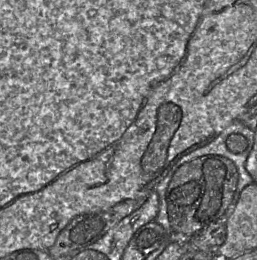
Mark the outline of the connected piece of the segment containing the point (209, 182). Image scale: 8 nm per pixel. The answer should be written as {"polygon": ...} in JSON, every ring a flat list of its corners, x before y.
{"polygon":[[208,154,177,166,166,189,167,214,175,239,187,239,225,214,238,181,235,164,226,157]]}

